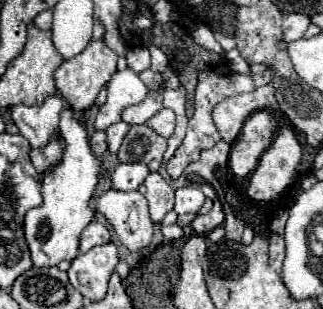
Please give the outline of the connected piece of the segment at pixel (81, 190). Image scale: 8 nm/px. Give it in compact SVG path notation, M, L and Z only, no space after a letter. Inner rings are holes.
M71 107L61 111L59 137L65 143L61 161L51 165L43 173L41 193L43 205L27 211L25 215L25 239L31 251L35 267L55 267L59 261L73 261L79 253L79 239L83 229L95 221L95 209L91 207L91 197L97 189L101 175L101 159L89 147L89 135L79 113Z

